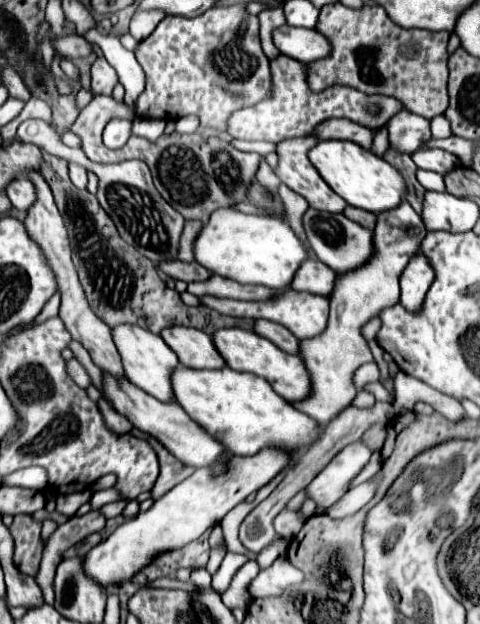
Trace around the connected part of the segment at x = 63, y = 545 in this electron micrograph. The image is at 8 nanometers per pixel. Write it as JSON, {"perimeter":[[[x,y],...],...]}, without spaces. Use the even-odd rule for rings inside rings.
{"perimeter":[[[89,511],[83,517],[71,517],[67,523],[59,525],[59,529],[51,535],[47,549],[43,551],[43,561],[41,561],[41,569],[35,575],[35,581],[39,583],[45,601],[51,605],[55,601],[55,569],[61,561],[61,553],[69,547],[73,547],[75,543],[79,543],[83,537],[87,537],[89,533],[101,531],[105,527],[105,515],[99,511]]]}

